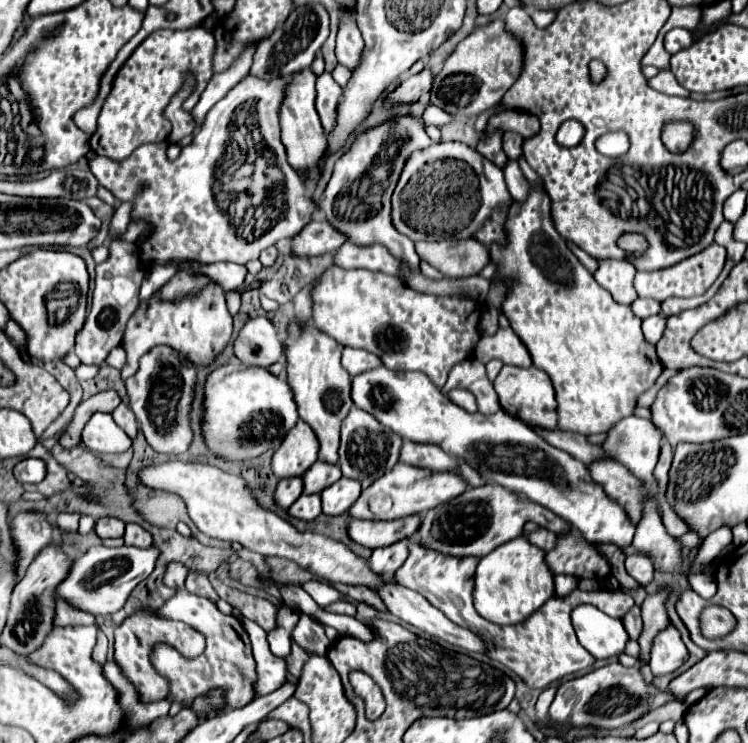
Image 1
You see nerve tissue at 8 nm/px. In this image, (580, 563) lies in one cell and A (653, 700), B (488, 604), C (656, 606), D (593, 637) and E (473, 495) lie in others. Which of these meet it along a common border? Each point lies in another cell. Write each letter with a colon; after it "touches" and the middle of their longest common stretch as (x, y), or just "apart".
A: apart
B: touches (548, 565)
C: apart
D: apart
E: touches (566, 535)

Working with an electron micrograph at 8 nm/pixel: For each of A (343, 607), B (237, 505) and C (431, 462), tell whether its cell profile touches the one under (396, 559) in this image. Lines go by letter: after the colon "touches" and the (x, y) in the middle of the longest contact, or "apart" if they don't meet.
A: apart
B: touches (374, 571)
C: apart

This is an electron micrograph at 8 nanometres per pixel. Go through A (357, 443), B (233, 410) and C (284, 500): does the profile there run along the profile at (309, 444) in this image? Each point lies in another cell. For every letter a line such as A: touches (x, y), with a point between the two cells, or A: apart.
A: apart
B: touches (286, 434)
C: touches (290, 476)

